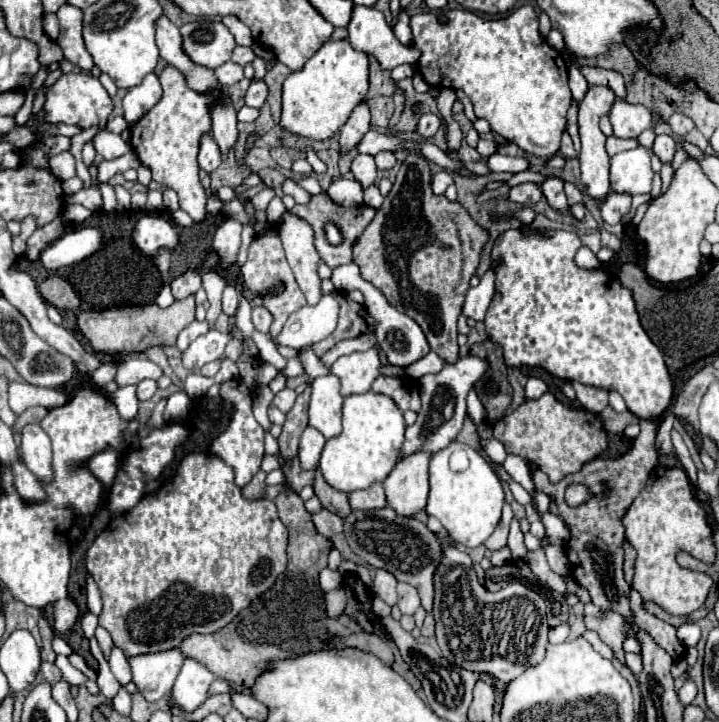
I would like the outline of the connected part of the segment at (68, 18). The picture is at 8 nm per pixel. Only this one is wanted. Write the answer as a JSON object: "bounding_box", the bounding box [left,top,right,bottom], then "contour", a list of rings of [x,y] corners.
{"bounding_box":[56,4,94,72],"contour":[[[64,4],[60,6],[56,16],[60,20],[60,36],[56,44],[62,48],[64,60],[76,64],[78,68],[86,72],[92,72],[94,60],[88,54],[84,46],[84,38],[82,38],[82,10],[70,4]]]}

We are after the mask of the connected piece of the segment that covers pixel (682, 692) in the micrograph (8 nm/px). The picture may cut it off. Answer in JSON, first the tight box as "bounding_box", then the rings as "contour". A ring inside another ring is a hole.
{"bounding_box":[678,680,696,706],"contour":[[[686,680],[684,682],[684,686],[678,690],[678,698],[680,698],[680,702],[684,706],[688,706],[688,704],[694,702],[694,698],[696,698],[696,686],[694,686],[692,680]]]}

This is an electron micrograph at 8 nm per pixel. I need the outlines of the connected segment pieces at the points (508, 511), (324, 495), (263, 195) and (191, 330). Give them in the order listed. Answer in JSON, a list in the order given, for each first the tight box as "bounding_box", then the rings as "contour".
[{"bounding_box":[484,502,512,550],"contour":[[[504,502],[504,508],[502,508],[502,518],[494,530],[494,534],[484,542],[484,546],[488,550],[498,550],[506,544],[506,538],[508,538],[508,526],[510,526],[510,520],[512,520],[512,508],[508,502]]]},{"bounding_box":[314,468,352,518],"contour":[[[316,468],[316,478],[314,478],[314,492],[320,498],[322,506],[328,508],[330,512],[338,514],[340,518],[346,518],[352,512],[350,504],[348,504],[348,494],[340,492],[336,488],[330,488],[330,484],[326,484],[326,480],[318,472],[318,468]]]},{"bounding_box":[252,188,274,220],"contour":[[[264,188],[262,192],[258,192],[254,198],[252,198],[252,204],[254,204],[254,208],[256,208],[256,220],[266,220],[266,214],[264,214],[264,210],[266,210],[266,206],[268,206],[268,202],[274,198],[274,190],[272,188]]]},{"bounding_box":[176,320,210,350],"contour":[[[194,320],[190,326],[186,326],[186,328],[180,332],[180,340],[176,340],[176,346],[180,344],[178,348],[180,348],[180,350],[186,350],[188,344],[190,344],[194,338],[206,334],[208,330],[210,330],[208,320]]]}]

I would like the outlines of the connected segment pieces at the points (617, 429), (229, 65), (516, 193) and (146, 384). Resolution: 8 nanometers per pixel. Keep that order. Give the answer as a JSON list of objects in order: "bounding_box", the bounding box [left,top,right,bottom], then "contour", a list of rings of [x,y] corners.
[{"bounding_box":[600,406,640,434],"contour":[[[610,406],[600,412],[600,418],[602,418],[602,422],[604,422],[604,428],[606,428],[608,432],[612,432],[612,434],[624,434],[624,428],[626,428],[628,424],[638,424],[638,422],[640,422],[640,418],[634,416],[632,412],[618,414],[618,412],[614,412]]]},{"bounding_box":[214,62,244,86],"contour":[[[226,62],[226,64],[222,64],[222,66],[218,66],[216,70],[214,70],[214,74],[218,76],[218,82],[222,84],[222,86],[232,86],[232,84],[236,84],[236,82],[240,82],[242,78],[244,78],[244,72],[242,72],[242,66],[240,64],[234,64],[234,62]]]},{"bounding_box":[510,182,542,206],"contour":[[[524,182],[510,190],[510,200],[524,204],[524,206],[536,204],[536,202],[540,202],[540,198],[542,198],[542,188],[540,188],[540,184],[534,184],[534,182]]]},{"bounding_box":[138,380,158,400],"contour":[[[142,380],[138,384],[138,398],[140,400],[148,400],[152,398],[152,394],[158,390],[158,382],[156,380]]]}]

